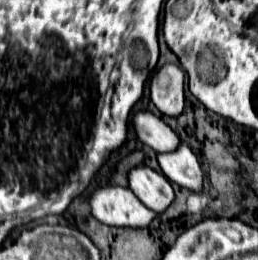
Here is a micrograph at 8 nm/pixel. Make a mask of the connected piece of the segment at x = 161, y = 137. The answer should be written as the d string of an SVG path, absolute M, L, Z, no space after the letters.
M145 109L137 111L131 117L131 125L135 129L137 139L159 153L173 151L179 145L177 133L161 117L153 115L151 111L145 111Z

